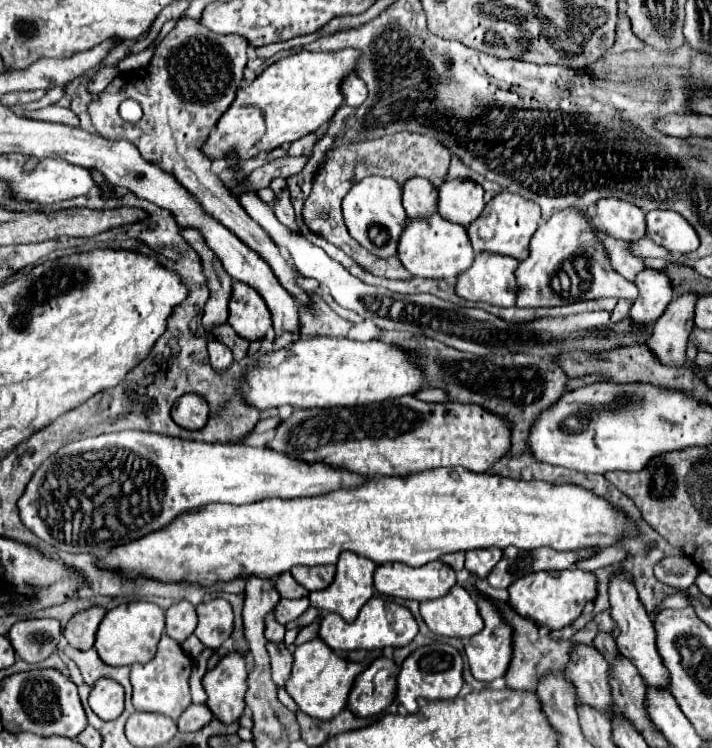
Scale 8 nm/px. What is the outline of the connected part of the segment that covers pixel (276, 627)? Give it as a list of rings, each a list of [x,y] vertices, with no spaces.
[[[274,610],[268,614],[266,618],[266,638],[268,640],[274,640],[274,642],[282,642],[284,640],[284,634],[286,634],[286,628],[284,624],[280,624],[274,616]]]

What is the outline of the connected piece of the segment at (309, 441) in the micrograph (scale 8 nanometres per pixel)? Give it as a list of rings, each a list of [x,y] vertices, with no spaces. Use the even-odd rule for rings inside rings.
[[[404,396],[388,402],[356,406],[356,408],[328,408],[328,410],[298,410],[278,426],[270,448],[284,452],[290,458],[306,462],[326,462],[344,466],[352,472],[380,478],[380,476],[410,476],[424,470],[462,466],[472,472],[488,472],[510,450],[510,422],[496,412],[488,412],[478,404],[428,404],[414,396]]]

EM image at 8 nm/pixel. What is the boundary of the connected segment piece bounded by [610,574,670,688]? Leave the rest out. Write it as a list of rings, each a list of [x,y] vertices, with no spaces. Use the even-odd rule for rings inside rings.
[[[616,574],[610,580],[610,614],[616,620],[618,628],[622,630],[622,634],[618,636],[616,644],[620,654],[624,654],[640,672],[640,676],[644,678],[646,686],[654,686],[654,688],[668,688],[670,686],[670,674],[666,670],[666,666],[662,666],[662,658],[658,654],[658,646],[656,646],[656,630],[652,624],[652,618],[646,614],[644,606],[638,600],[636,588],[630,582],[630,574]]]

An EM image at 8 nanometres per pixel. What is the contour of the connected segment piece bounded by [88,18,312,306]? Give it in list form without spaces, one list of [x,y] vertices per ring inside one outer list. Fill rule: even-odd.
[[[180,18],[176,26],[160,40],[154,58],[148,68],[136,72],[124,72],[116,76],[110,86],[98,94],[98,100],[88,104],[88,112],[96,132],[106,140],[128,140],[132,142],[144,160],[160,166],[164,172],[178,178],[178,182],[204,206],[212,218],[224,222],[246,246],[264,258],[272,268],[278,282],[296,298],[300,306],[312,306],[306,290],[296,282],[294,268],[282,256],[280,248],[268,238],[240,206],[238,198],[232,196],[230,188],[210,170],[212,160],[202,154],[202,146],[208,140],[210,130],[216,126],[220,116],[232,104],[238,84],[242,82],[242,72],[246,68],[246,48],[248,42],[238,34],[214,34],[196,18]],[[126,100],[136,100],[144,116],[130,124],[118,114],[118,106]]]

